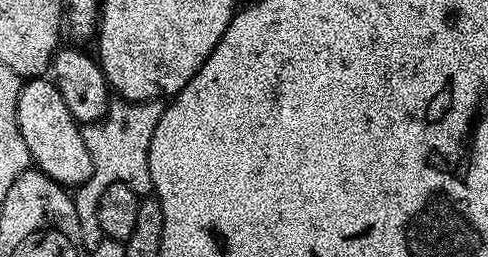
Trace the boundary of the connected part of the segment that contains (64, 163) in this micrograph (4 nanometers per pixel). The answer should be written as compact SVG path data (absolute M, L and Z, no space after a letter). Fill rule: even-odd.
M39 76L23 81L18 91L16 120L24 144L28 144L31 163L61 186L77 188L94 173L94 158L86 147L83 127L68 112L64 96L49 77Z

